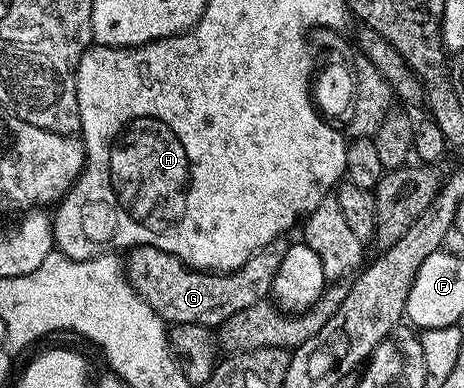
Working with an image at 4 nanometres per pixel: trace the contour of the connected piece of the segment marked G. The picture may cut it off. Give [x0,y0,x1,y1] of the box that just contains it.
[124,245,255,327]

